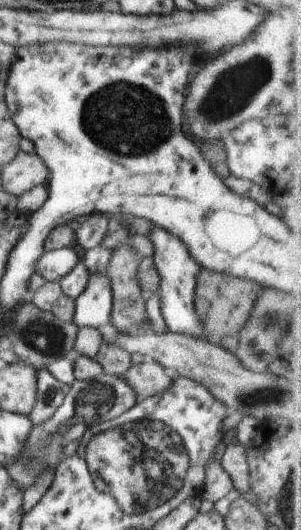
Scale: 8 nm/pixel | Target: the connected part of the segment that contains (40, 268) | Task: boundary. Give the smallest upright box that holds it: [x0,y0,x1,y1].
[35,245,82,281]

